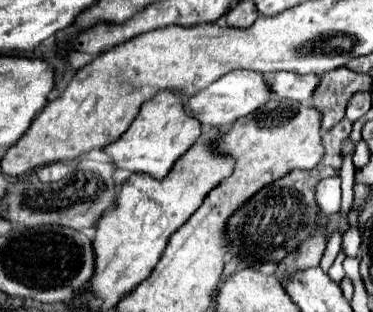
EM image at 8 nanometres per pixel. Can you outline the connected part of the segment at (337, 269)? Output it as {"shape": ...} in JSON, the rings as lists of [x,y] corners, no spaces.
{"shape":[[[340,252],[336,260],[334,261],[332,267],[330,267],[328,271],[330,278],[338,284],[345,277],[345,272],[343,269],[343,261],[345,258],[346,256],[342,252]]]}

